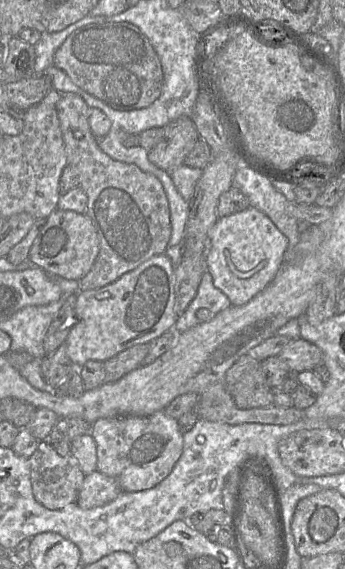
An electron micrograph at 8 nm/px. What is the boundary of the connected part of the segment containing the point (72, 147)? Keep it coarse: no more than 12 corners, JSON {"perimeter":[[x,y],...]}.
{"perimeter":[[56,104],[67,164],[88,197],[99,289],[163,254],[172,231],[157,177],[99,148],[89,107]]}

